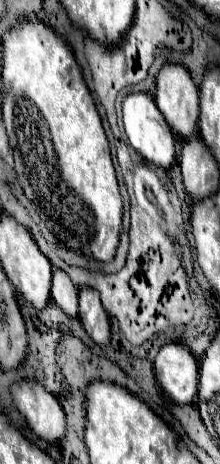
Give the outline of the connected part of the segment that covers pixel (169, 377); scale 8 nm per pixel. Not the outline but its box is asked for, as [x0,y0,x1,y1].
[155,342,199,402]

